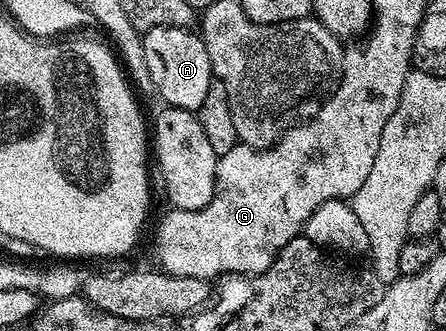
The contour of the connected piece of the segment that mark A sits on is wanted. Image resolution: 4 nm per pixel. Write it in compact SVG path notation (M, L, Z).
M154 27L143 34L142 40L146 71L150 71L153 90L157 94L160 92L163 104L174 109L200 109L202 99L206 99L206 91L210 91L210 83L214 78L210 55L199 32L191 28Z

